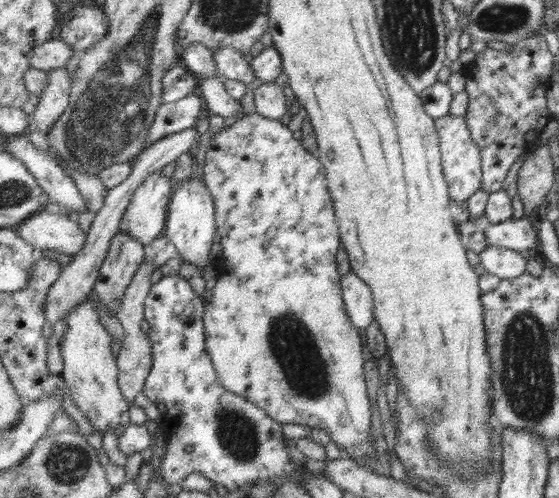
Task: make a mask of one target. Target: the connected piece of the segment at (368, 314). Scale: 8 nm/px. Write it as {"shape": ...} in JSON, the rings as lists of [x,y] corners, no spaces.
{"shape":[[[350,271],[342,276],[342,296],[355,327],[366,330],[375,321],[372,289],[360,275]]]}

